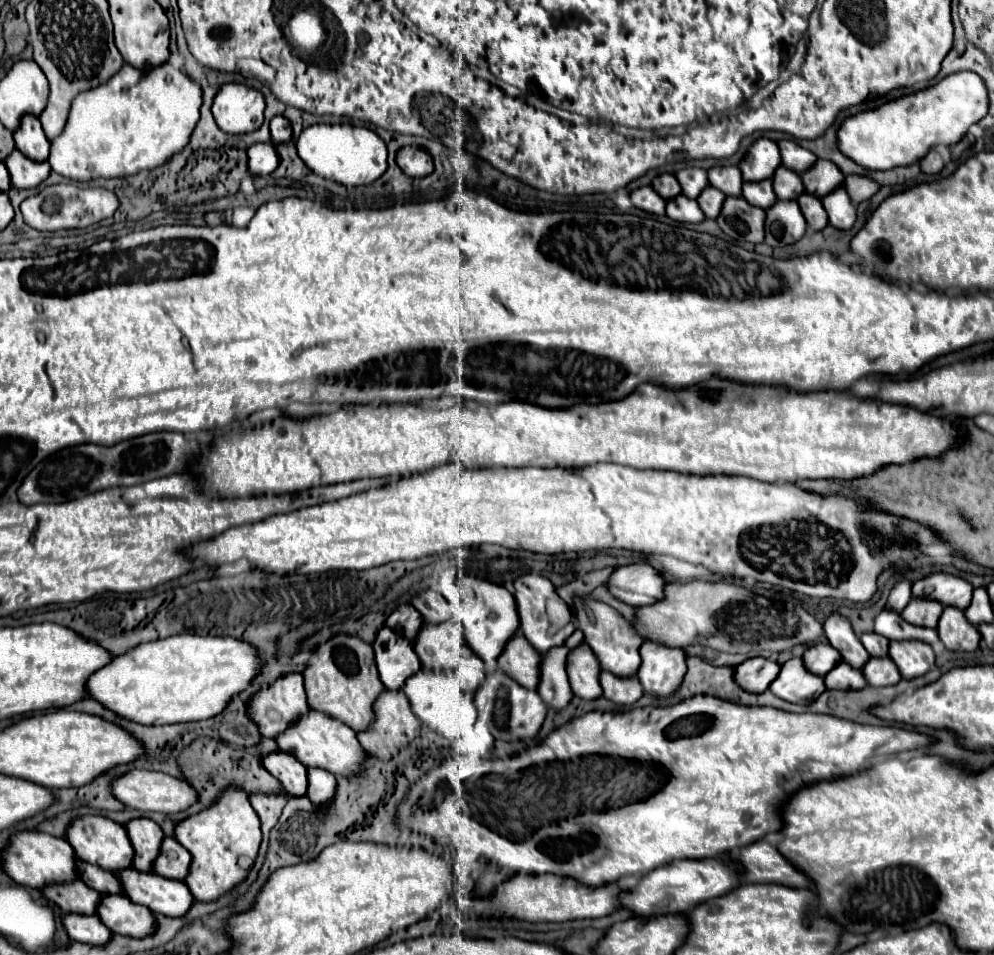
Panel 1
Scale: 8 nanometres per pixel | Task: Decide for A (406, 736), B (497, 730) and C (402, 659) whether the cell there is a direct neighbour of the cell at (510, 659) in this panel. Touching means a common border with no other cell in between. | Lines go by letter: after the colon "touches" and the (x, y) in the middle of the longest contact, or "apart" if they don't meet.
A: apart
B: touches (513, 678)
C: apart

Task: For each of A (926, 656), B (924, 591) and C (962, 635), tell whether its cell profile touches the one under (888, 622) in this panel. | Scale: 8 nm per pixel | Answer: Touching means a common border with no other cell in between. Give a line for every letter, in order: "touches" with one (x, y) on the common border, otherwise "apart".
A: touches (912, 639)
B: apart
C: touches (937, 634)

